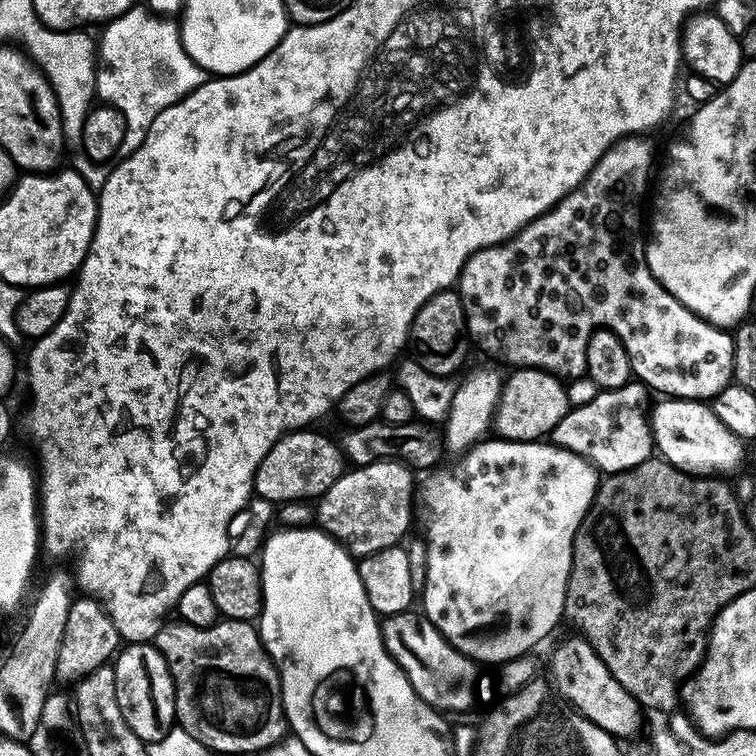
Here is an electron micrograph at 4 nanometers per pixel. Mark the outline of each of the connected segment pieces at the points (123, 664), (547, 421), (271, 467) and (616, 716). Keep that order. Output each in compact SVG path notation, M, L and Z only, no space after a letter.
M132 642L121 647L111 667L114 670L118 710L122 710L126 726L130 726L130 730L134 730L134 734L138 734L145 745L166 737L167 732L176 724L176 687L170 666L156 649L155 643Z
M516 368L507 373L498 398L496 413L492 415L492 428L501 440L543 441L562 422L568 413L568 390L565 381L537 368Z
M316 430L290 432L270 446L270 454L262 458L262 466L256 471L255 495L273 502L280 500L308 500L323 496L346 471L344 449L328 436Z
M572 634L569 640L562 641L553 650L550 680L557 693L563 696L564 692L563 699L567 703L598 726L602 726L602 730L612 736L623 738L632 736L639 730L642 705L612 677L602 658L598 658L598 654L588 645L587 640L579 635Z

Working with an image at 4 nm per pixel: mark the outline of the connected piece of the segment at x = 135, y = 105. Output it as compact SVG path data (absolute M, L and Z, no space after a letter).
M137 6L103 25L96 49L96 95L126 118L127 139L141 144L148 128L166 110L186 94L202 86L206 73L182 46L175 19Z

